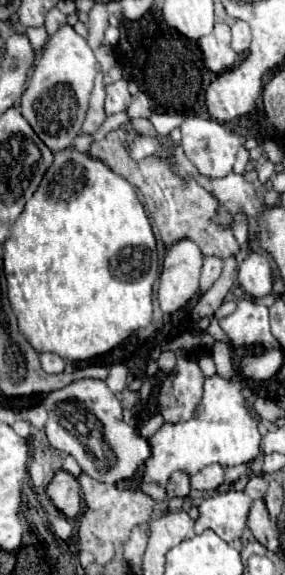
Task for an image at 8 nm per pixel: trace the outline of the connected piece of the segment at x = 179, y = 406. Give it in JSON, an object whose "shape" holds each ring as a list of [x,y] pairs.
{"shape":[[[175,350],[175,358],[177,358],[177,364],[167,376],[167,380],[163,382],[159,392],[159,412],[165,418],[165,422],[183,422],[191,418],[191,414],[195,412],[195,406],[199,404],[199,394],[203,394],[203,372],[199,370],[197,362],[189,358],[187,350]]]}

